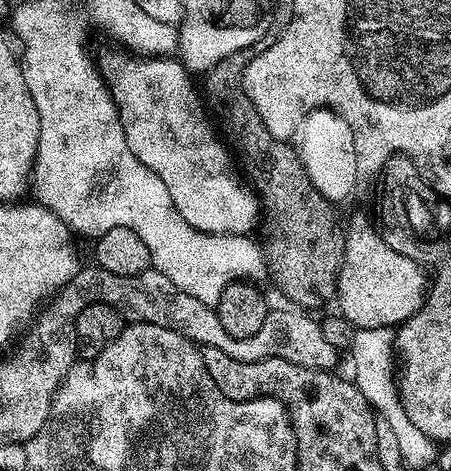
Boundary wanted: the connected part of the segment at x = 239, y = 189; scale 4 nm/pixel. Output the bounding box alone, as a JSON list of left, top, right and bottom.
[97,50,261,235]

